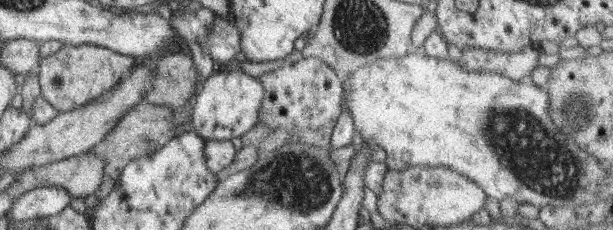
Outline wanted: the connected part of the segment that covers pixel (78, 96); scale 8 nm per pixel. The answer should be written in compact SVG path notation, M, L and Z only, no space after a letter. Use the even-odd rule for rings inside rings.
M90 43L84 45L66 44L58 51L41 58L38 67L42 97L58 111L67 112L86 105L99 95L110 91L125 75L132 71L140 60L134 56L116 53L108 47Z

